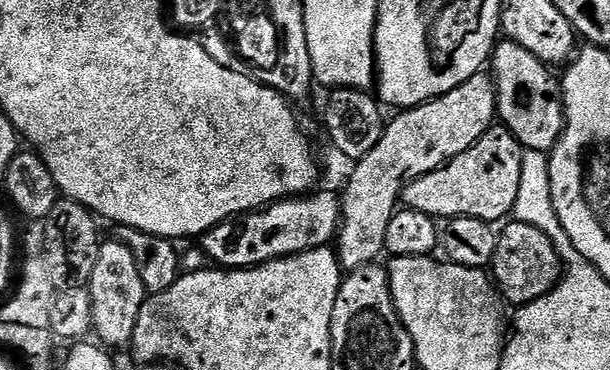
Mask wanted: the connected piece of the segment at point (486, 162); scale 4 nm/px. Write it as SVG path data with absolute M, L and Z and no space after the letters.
M493 126L483 138L470 150L458 154L449 160L444 167L426 174L422 178L405 183L402 200L407 207L416 208L433 218L451 218L454 216L469 216L489 222L503 221L504 215L511 213L518 202L518 190L522 182L525 147L519 138L503 126Z

